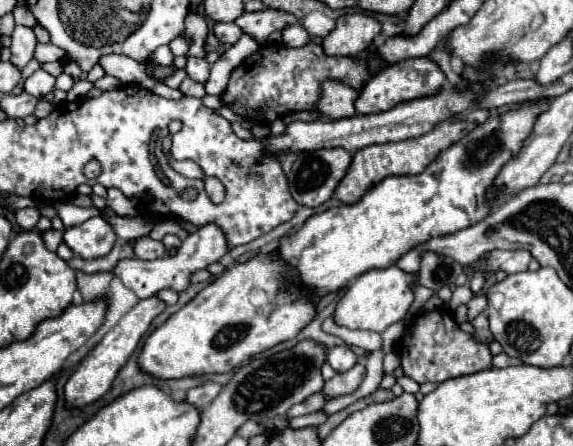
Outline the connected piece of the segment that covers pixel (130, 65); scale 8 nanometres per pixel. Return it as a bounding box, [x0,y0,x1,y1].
[99,54,183,100]

